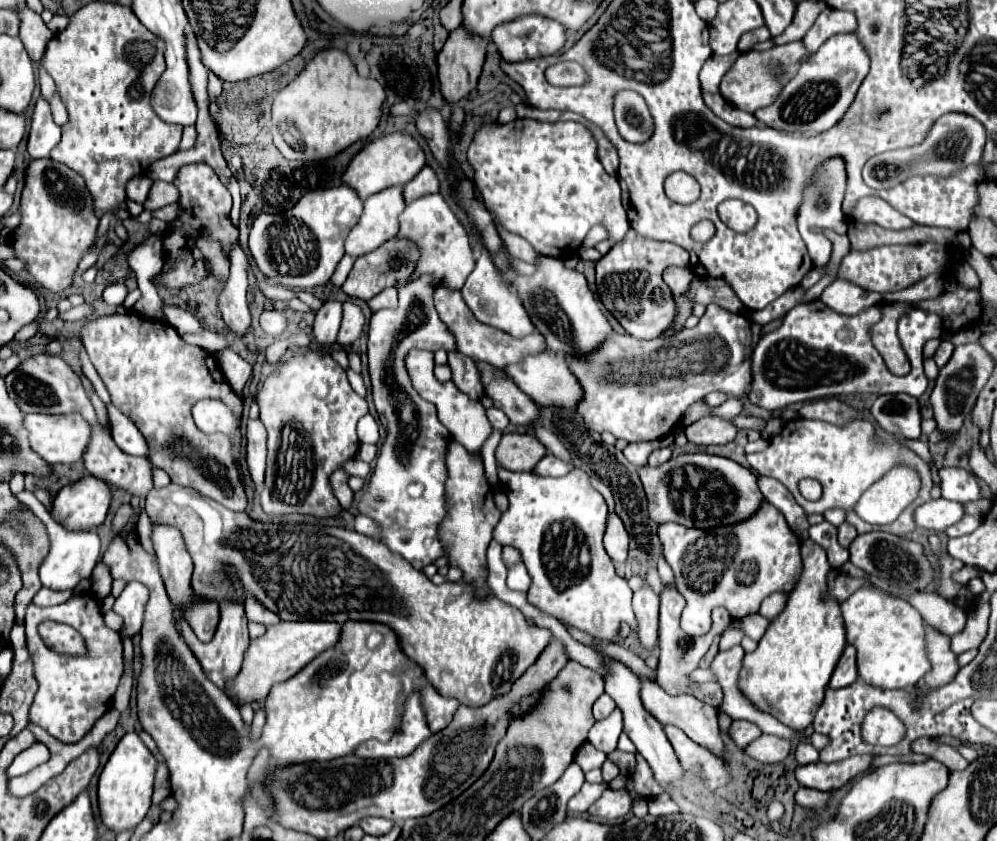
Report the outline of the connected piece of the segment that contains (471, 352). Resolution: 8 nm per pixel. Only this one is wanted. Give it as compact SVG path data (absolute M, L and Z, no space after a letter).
M435 289L435 309L439 311L439 317L441 321L453 331L453 335L457 337L457 351L471 357L473 361L479 361L479 363L489 363L493 367L499 367L499 369L505 369L509 363L519 363L519 359L525 359L527 355L537 355L539 351L545 351L545 339L539 331L533 331L531 335L525 335L523 339L515 339L513 335L507 335L505 331L499 331L491 325L483 325L479 323L471 309L465 305L463 297L459 291L449 291L449 289Z

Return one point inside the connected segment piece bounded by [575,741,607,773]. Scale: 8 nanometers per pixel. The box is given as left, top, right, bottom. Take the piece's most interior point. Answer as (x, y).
(586, 756)

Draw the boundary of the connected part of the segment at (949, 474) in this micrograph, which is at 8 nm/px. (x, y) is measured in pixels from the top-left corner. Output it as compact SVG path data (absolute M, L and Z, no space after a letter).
M941 467L939 477L941 477L941 493L943 493L945 499L951 499L951 501L959 503L981 499L979 485L967 469Z

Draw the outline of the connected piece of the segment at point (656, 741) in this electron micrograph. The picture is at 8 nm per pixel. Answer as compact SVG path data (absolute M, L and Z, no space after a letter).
M601 653L601 657L603 657L603 663L605 663L605 671L607 671L607 675L603 679L605 693L613 697L613 701L617 703L617 707L623 713L623 727L625 727L623 731L635 743L637 753L645 757L645 761L649 763L649 767L655 773L655 779L667 789L669 783L675 783L681 777L681 765L679 765L679 759L677 759L677 755L675 755L675 751L673 751L673 747L671 747L671 743L669 743L669 739L663 731L663 725L653 715L647 715L647 709L641 703L641 699L639 699L639 687L641 687L639 677L629 667L625 667L621 661L615 661L615 659L607 657L605 653Z

